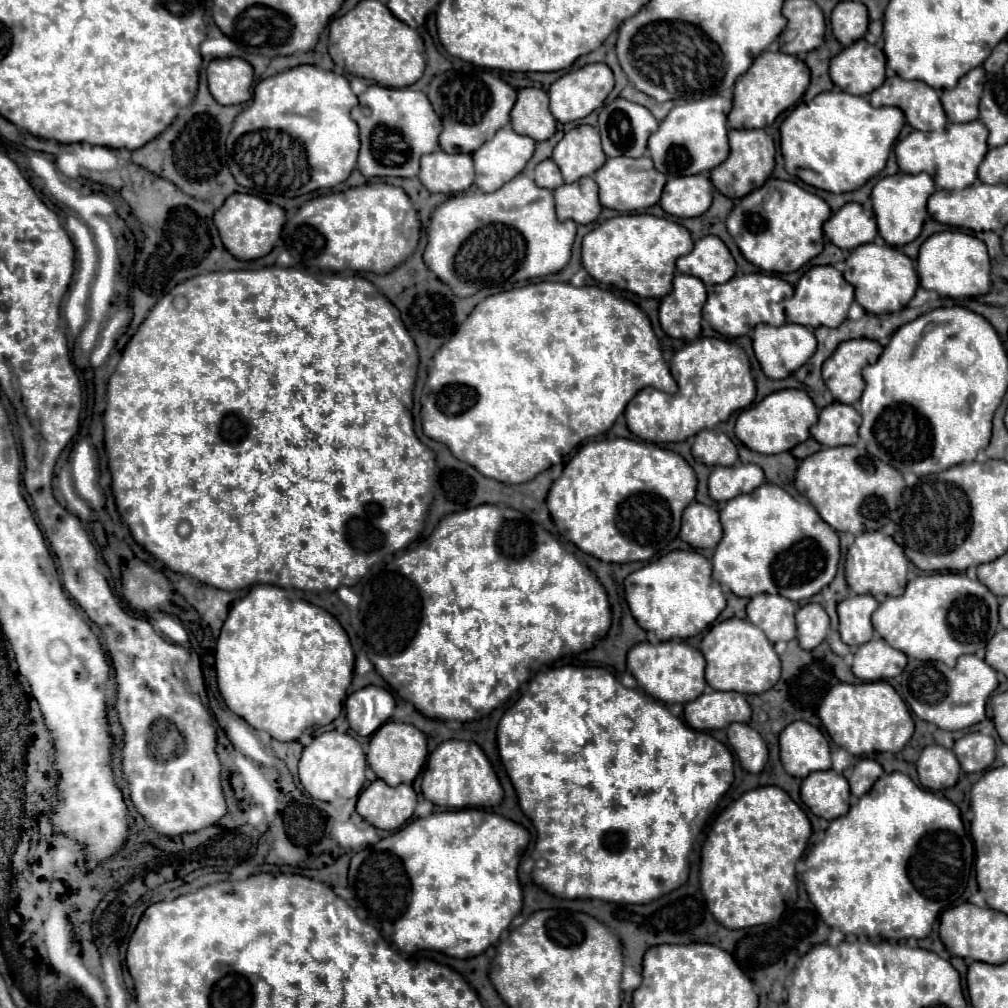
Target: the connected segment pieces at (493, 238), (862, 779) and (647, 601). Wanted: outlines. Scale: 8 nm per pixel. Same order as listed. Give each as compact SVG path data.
M518 174L496 192L462 192L442 202L430 218L424 262L438 280L454 292L456 298L468 298L486 286L500 286L508 290L508 286L516 282L560 272L570 260L574 238L576 224L572 220L560 222L556 218L552 192L538 188L530 176Z
M868 758L858 760L858 764L854 766L854 770L848 778L850 792L854 796L864 796L874 786L874 780L878 780L882 774L884 774L884 770L876 760L868 760Z
M674 550L634 570L624 578L624 594L638 626L654 632L658 640L692 638L706 630L726 608L722 588L712 578L710 560L694 550Z

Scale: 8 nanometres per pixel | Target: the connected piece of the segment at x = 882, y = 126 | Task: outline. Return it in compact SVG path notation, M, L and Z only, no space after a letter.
M822 92L810 102L800 102L780 126L780 150L786 172L834 194L852 192L886 166L902 126L904 114L900 108L874 108L862 96Z

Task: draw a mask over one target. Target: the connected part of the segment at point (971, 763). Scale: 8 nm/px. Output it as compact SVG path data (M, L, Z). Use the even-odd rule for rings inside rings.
M970 732L954 742L952 752L958 756L958 762L964 772L982 772L994 762L996 742L992 736Z

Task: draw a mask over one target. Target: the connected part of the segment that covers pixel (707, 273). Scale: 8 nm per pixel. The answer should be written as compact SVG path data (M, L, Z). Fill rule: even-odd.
M704 236L694 244L694 250L676 260L682 274L698 276L704 284L724 284L736 272L736 262L718 236Z

